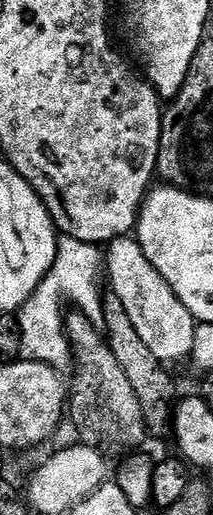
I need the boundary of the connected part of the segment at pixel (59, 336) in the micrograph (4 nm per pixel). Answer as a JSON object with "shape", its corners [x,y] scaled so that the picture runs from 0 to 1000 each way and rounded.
{"shape":[[[286,462],[263,513],[225,536],[160,561],[85,606],[94,623],[94,687],[164,705],[211,705],[272,722],[338,711],[338,676],[300,643],[310,594],[300,581],[338,581],[376,565],[376,526],[394,526],[394,590],[385,602],[418,623],[469,631],[488,623],[488,583],[469,565],[479,550],[479,487],[455,474],[390,472],[362,464]]]}

